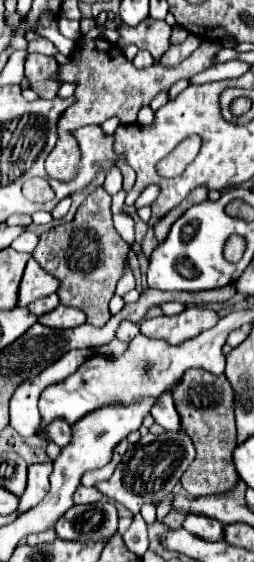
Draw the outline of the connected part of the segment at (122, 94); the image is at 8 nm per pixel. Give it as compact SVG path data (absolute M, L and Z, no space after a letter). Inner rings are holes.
M77 39L75 49L69 57L69 63L59 65L59 81L61 83L77 83L75 87L75 103L69 105L57 123L59 141L51 155L45 161L49 177L55 177L59 181L69 181L75 177L77 163L79 163L79 145L73 141L71 133L80 127L87 125L101 125L103 121L111 117L125 115L125 123L137 121L137 111L143 105L149 105L151 99L159 91L167 91L173 83L177 83L181 77L193 77L207 67L213 65L213 55L221 49L221 45L199 45L195 53L191 53L187 59L183 59L179 65L165 67L161 63L153 63L147 69L137 69L123 51L105 41L105 39Z

